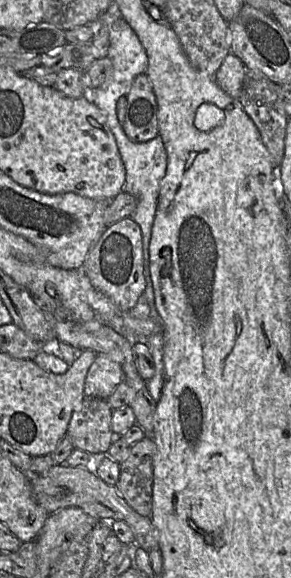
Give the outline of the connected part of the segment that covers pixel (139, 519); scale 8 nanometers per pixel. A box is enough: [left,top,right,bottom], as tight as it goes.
[31,464,159,552]

